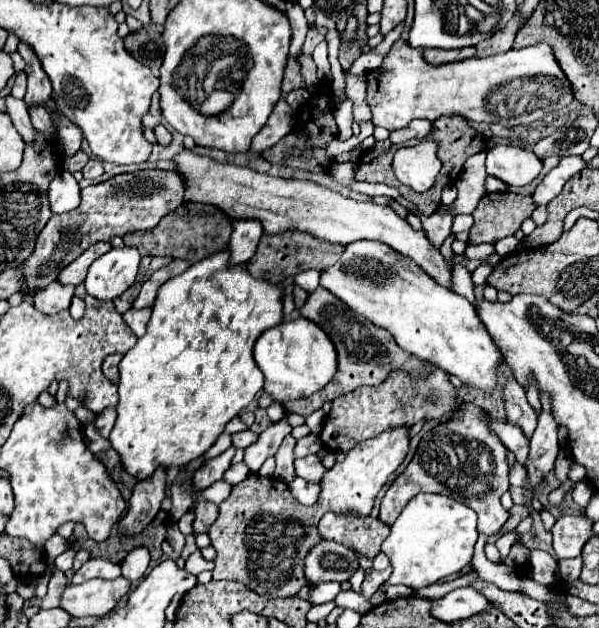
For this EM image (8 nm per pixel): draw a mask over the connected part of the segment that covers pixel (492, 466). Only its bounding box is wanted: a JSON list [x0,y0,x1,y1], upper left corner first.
[379,402,509,536]

